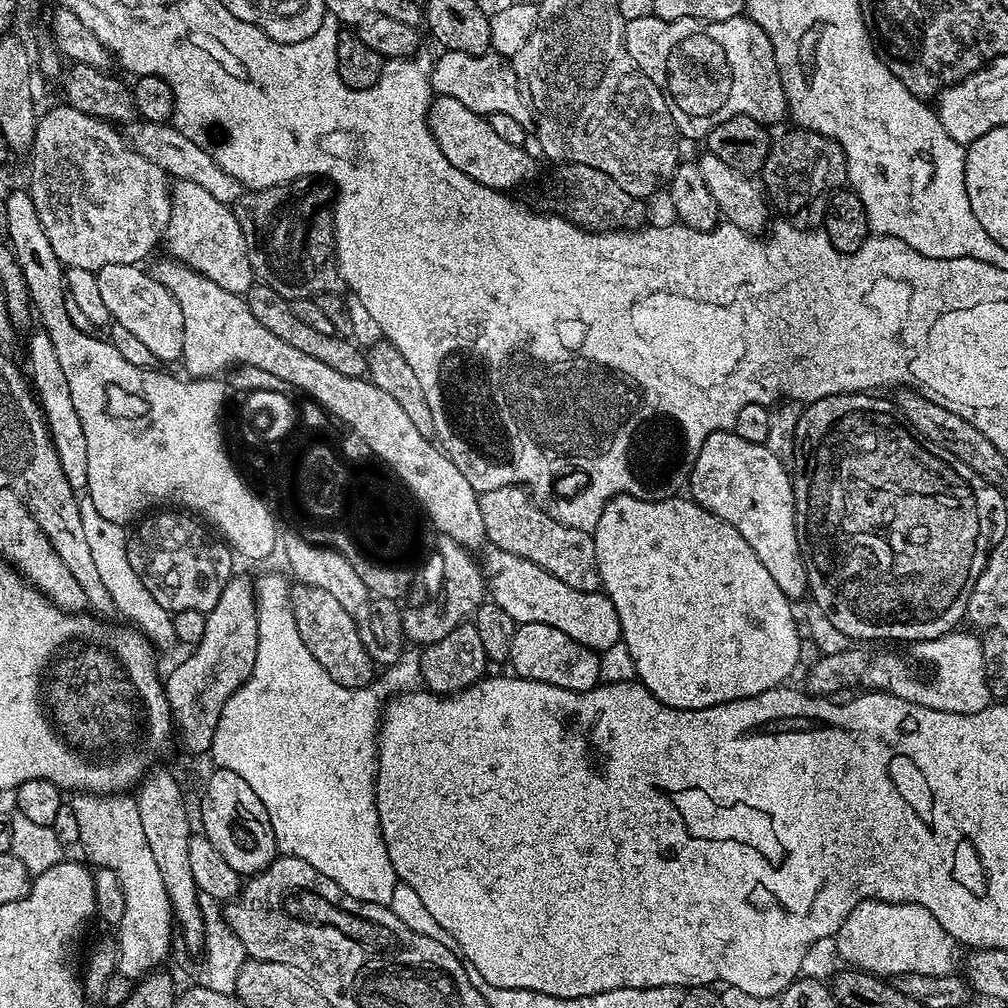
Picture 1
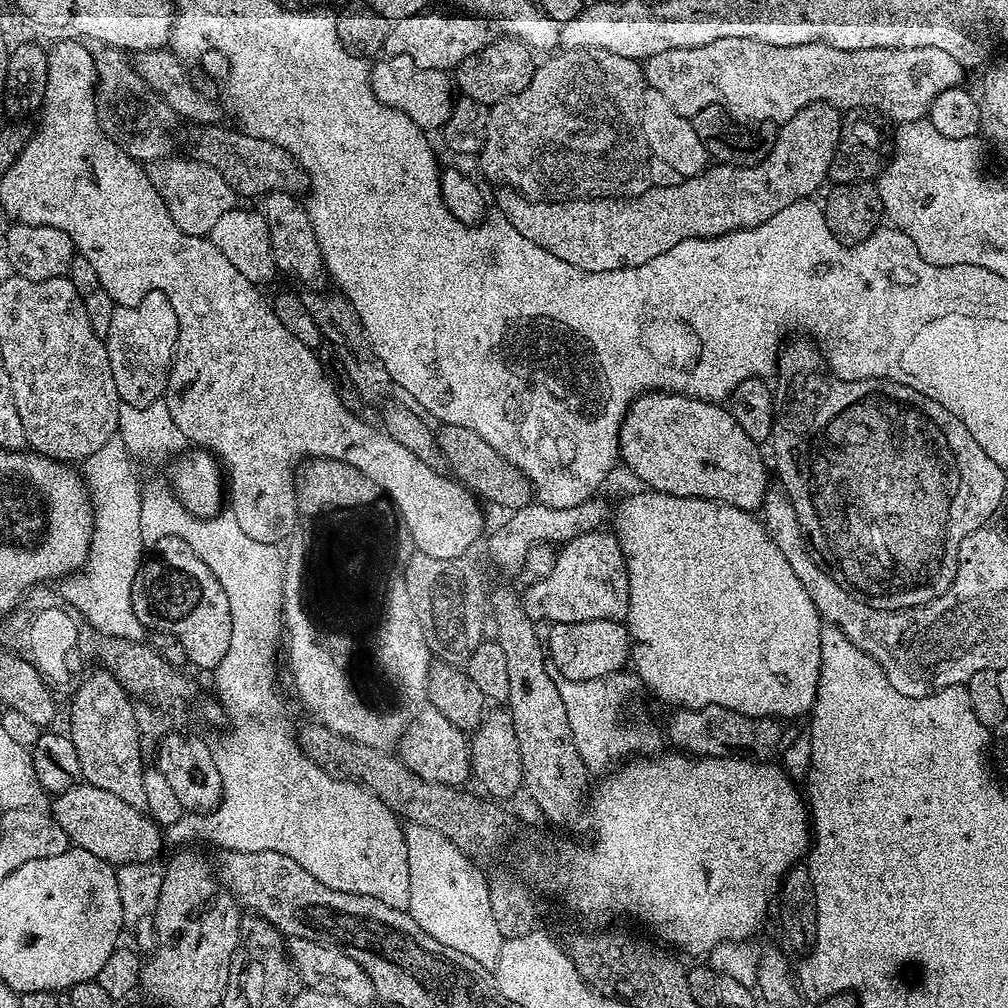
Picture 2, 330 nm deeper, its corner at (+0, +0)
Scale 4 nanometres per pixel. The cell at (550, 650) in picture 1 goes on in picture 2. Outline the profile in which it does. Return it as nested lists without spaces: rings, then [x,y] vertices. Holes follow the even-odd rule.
[[[595,620],[594,622],[570,622],[569,624],[553,624],[546,632],[546,652],[550,664],[555,671],[571,680],[589,680],[602,678],[606,674],[621,671],[629,663],[632,651],[632,639],[628,636],[627,627],[618,620]]]

